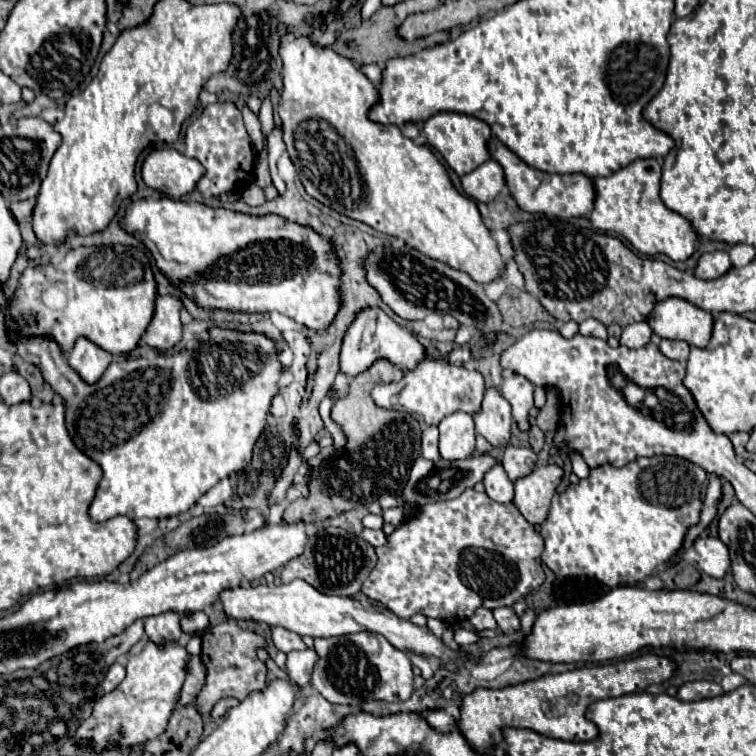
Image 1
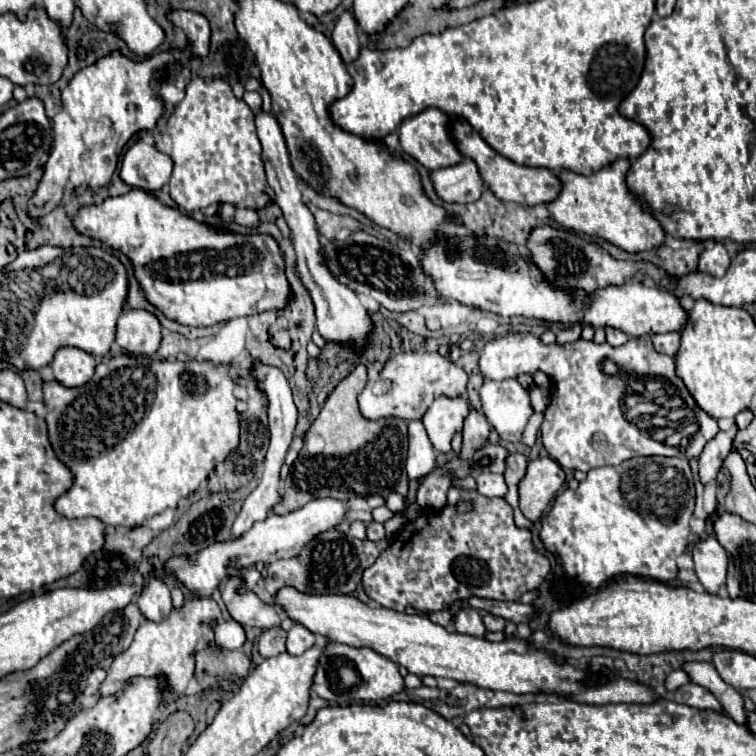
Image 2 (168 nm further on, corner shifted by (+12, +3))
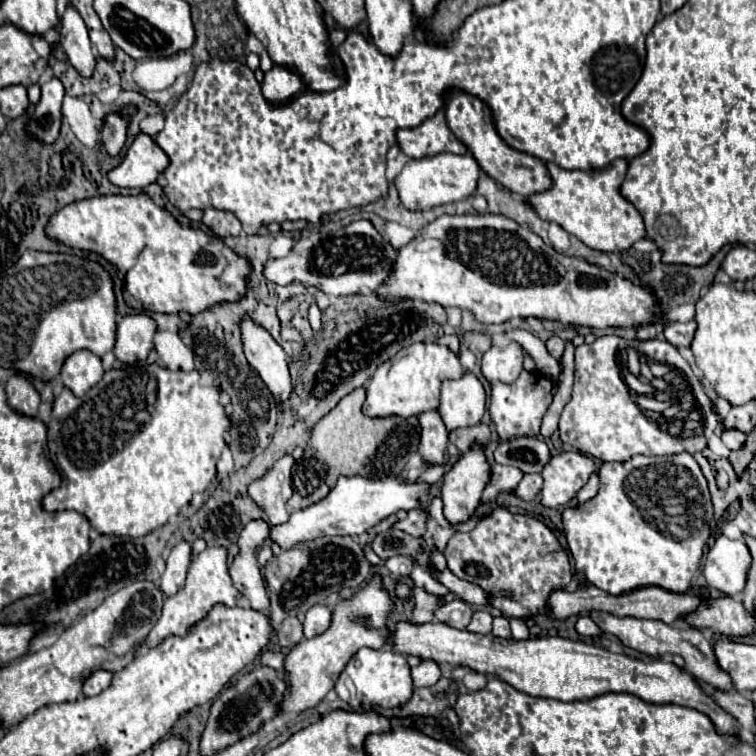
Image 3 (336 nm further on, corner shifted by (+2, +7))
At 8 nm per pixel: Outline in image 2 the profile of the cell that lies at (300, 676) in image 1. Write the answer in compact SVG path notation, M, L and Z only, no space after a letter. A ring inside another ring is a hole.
M294 623L294 627L288 631L288 641L286 641L286 649L290 655L300 655L306 649L310 649L316 643L316 635L312 631L308 631L304 625Z

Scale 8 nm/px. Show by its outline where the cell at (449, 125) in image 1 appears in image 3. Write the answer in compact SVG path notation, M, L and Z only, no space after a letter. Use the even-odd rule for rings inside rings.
M442 109L434 117L422 121L418 127L400 129L396 137L400 149L410 159L434 157L438 153L458 153L458 155L468 153L466 145L462 145L462 141L458 141L456 135L446 125L446 115Z

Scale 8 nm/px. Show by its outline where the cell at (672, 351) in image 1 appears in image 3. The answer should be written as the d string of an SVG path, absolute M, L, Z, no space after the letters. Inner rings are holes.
M690 321L690 323L668 323L668 325L664 327L664 337L666 337L666 341L670 341L674 347L684 349L684 347L690 345L690 341L692 341L692 337L694 337L694 329L696 329L694 321Z

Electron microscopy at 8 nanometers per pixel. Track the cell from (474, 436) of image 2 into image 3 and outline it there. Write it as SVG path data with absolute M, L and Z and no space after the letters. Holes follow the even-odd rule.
M472 443L470 451L462 453L450 471L446 471L442 483L442 499L444 517L450 523L464 523L470 519L488 483L488 473L490 465L480 443Z

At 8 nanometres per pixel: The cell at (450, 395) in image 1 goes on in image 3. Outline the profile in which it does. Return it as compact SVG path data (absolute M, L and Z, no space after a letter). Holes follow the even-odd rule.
M414 343L376 369L370 385L366 387L362 411L368 417L412 417L430 409L438 409L440 383L444 379L460 379L464 373L466 369L458 361L458 355L448 347L438 343Z

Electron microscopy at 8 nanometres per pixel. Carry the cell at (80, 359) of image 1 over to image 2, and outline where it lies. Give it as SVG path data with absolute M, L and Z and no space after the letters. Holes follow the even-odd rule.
M62 347L56 351L52 361L54 379L64 387L80 387L88 383L94 375L96 359L76 347Z

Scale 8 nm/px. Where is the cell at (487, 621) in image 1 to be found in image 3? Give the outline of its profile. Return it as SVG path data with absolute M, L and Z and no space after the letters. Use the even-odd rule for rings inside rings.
M474 611L472 615L472 621L468 623L466 627L468 631L474 631L474 633L490 633L492 631L492 615L488 611Z

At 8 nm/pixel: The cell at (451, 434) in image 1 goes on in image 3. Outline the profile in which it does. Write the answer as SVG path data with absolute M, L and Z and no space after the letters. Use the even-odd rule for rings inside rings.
M466 373L456 381L442 383L442 399L438 413L448 431L478 425L486 411L486 395L476 375Z

